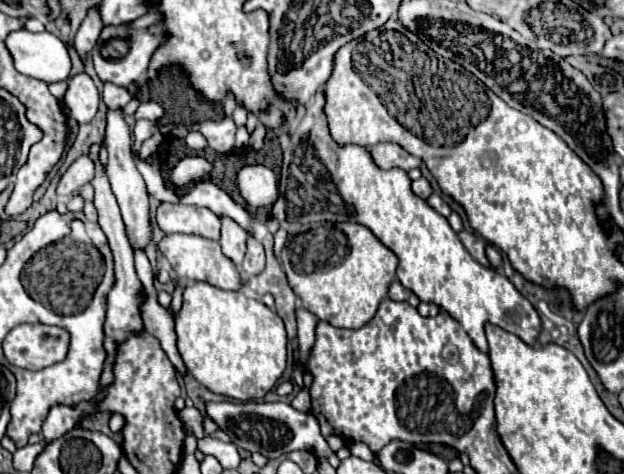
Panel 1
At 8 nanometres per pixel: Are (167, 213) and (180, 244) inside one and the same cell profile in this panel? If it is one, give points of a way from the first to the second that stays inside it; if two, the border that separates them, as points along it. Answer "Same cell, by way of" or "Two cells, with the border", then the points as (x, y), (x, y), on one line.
Two cells, with the border (166, 235), (171, 235), (174, 233), (192, 234), (205, 237), (206, 239), (219, 241)

